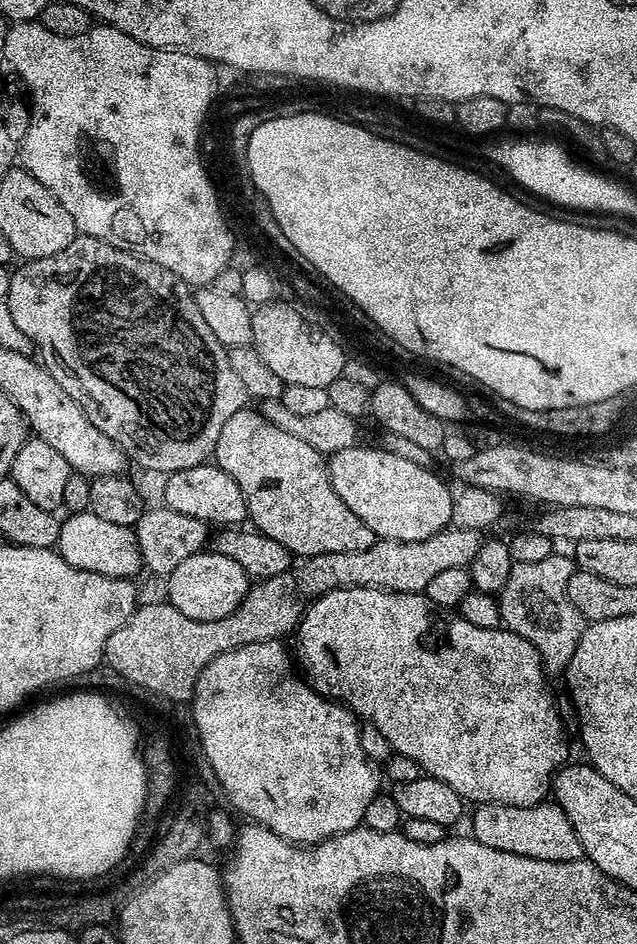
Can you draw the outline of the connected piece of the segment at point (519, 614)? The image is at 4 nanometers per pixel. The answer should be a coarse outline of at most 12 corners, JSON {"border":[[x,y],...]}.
{"border":[[575,561],[515,562],[501,623],[567,671],[586,627]]}

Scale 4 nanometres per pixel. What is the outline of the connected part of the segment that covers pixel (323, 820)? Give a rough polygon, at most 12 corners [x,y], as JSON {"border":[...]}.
{"border":[[280,640],[204,667],[219,791],[307,846],[381,791],[352,709]]}

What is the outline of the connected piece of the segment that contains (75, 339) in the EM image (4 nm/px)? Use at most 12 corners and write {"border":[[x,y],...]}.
{"border":[[79,234],[6,301],[90,422],[190,470],[245,407],[190,285]]}

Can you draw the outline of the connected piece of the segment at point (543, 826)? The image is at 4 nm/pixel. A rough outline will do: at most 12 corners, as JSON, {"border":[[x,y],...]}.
{"border":[[555,802],[482,804],[482,846],[570,862],[584,847]]}

